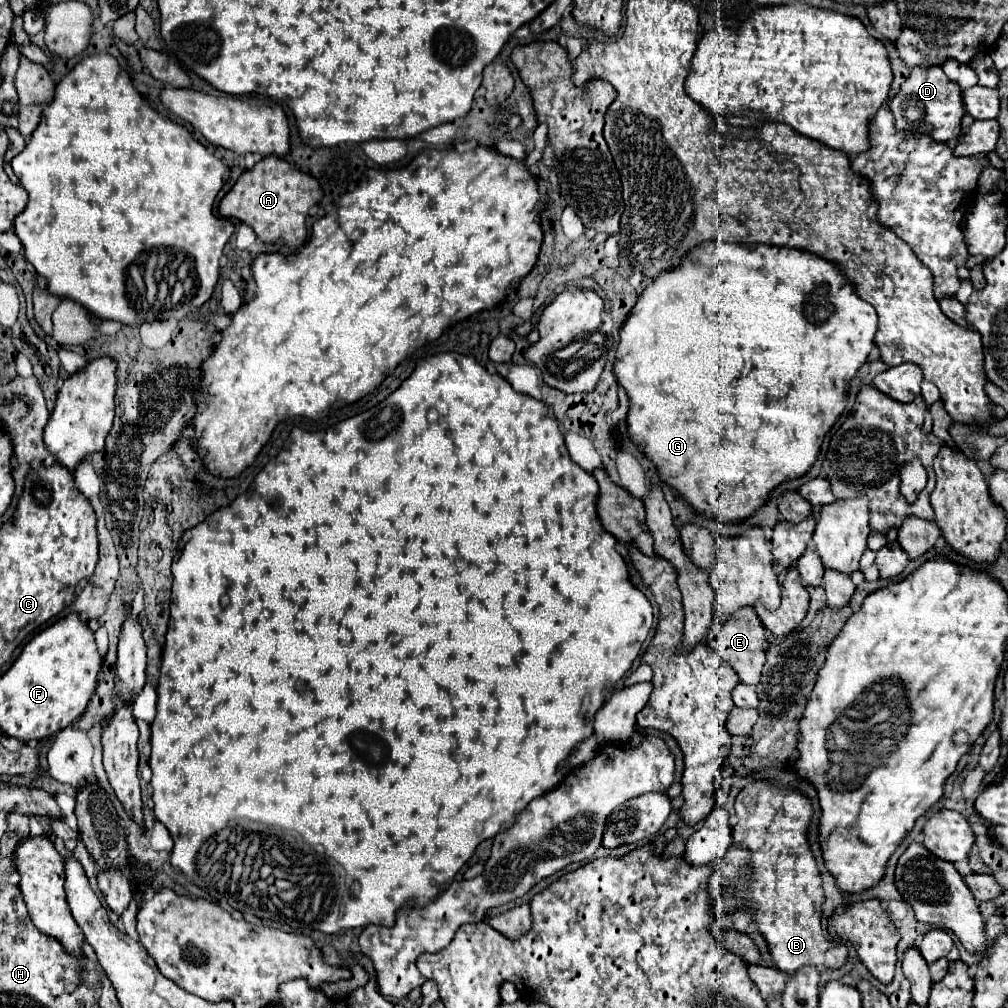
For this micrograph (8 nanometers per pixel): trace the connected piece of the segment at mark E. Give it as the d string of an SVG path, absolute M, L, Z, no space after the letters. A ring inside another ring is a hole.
M743 608L729 622L725 622L721 626L715 624L709 630L707 644L719 654L719 658L723 658L727 664L731 664L731 668L737 672L741 684L757 684L759 676L761 676L761 668L765 664L765 648L767 648L765 636L767 636L767 630L759 622L755 610Z

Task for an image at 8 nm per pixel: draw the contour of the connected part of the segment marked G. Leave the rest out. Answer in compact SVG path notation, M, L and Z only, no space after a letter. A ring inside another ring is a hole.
M703 242L691 252L683 266L661 274L645 288L639 302L633 306L631 316L621 328L621 340L615 352L613 376L629 396L627 432L631 442L639 446L639 450L655 464L659 478L675 488L699 516L715 518L721 524L737 524L747 520L759 510L759 506L769 500L771 492L779 484L809 472L817 460L825 434L831 430L845 408L845 386L865 364L877 332L875 308L855 294L855 288L849 286L851 282L839 274L835 264L807 250L779 248L777 250L777 246L769 244Z

